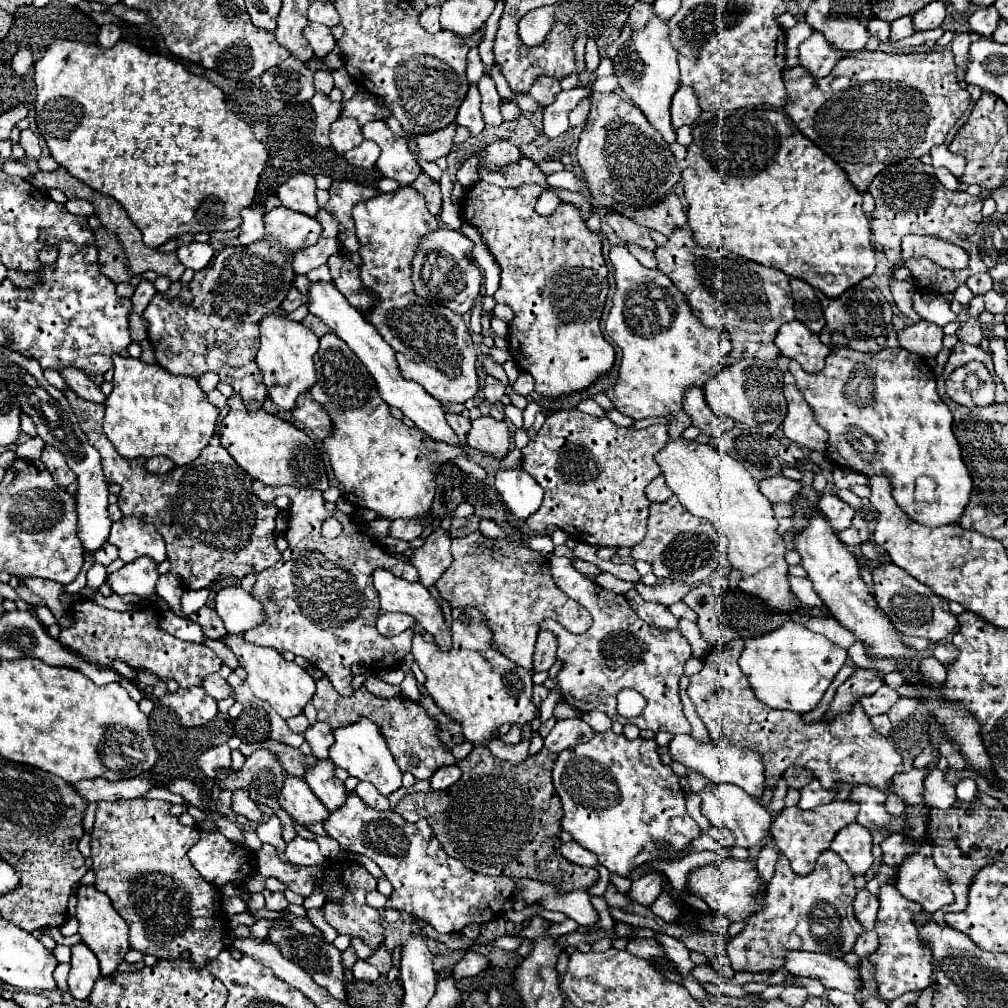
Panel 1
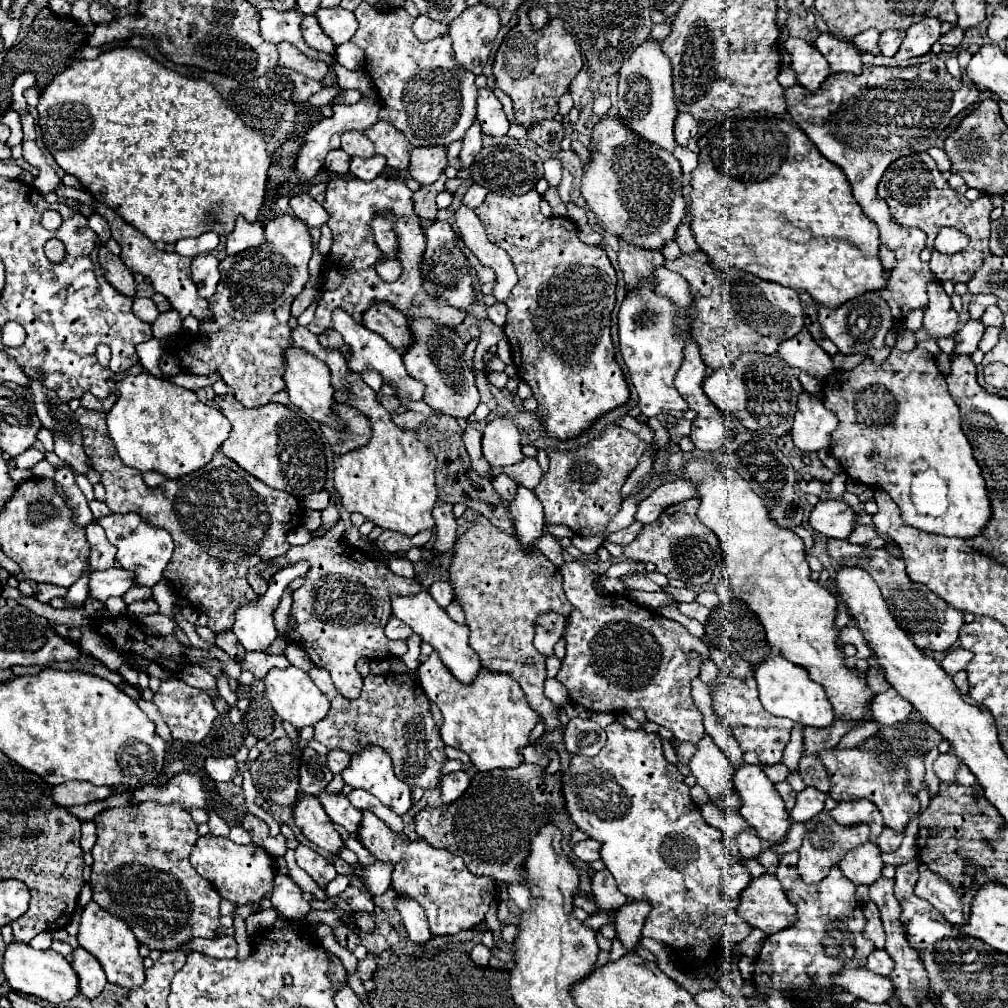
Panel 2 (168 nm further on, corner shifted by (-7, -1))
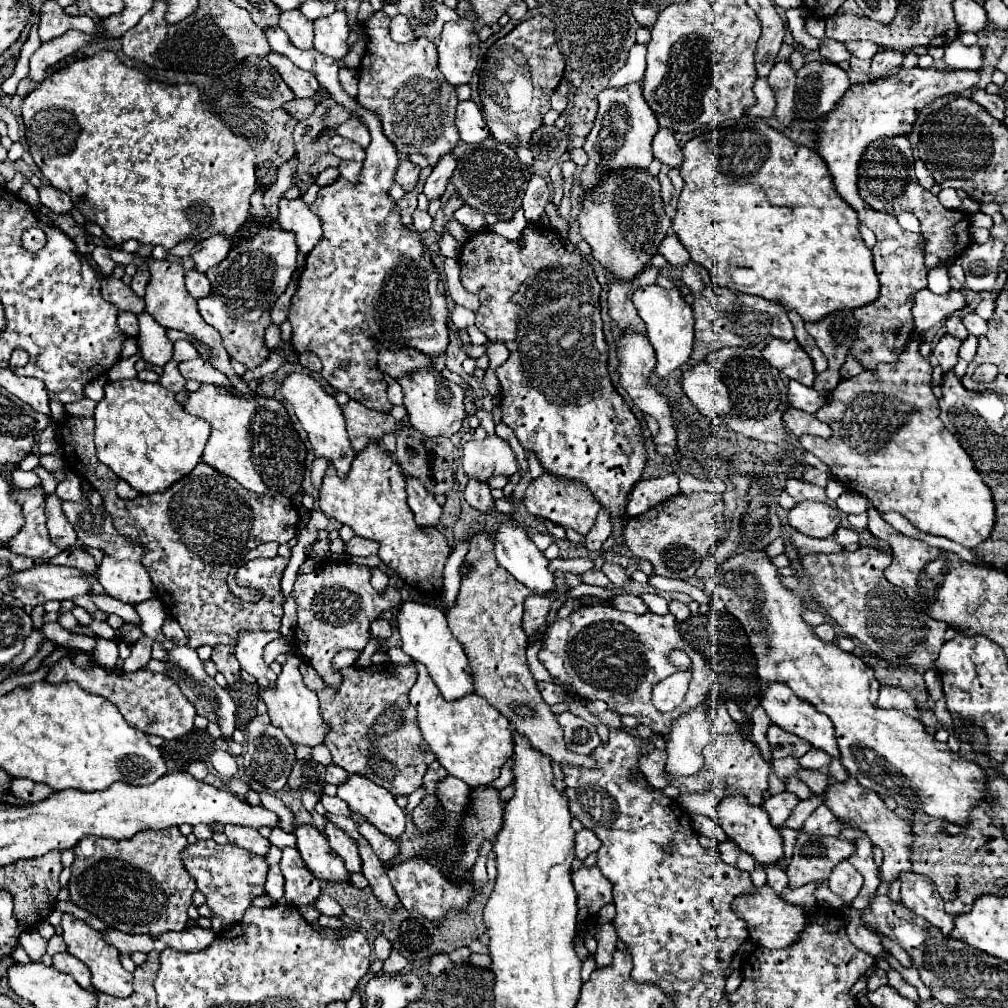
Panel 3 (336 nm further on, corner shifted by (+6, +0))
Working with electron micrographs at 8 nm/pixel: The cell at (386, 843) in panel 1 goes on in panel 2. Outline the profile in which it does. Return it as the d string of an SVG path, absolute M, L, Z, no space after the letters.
M364 811L358 837L360 843L376 859L394 863L392 887L398 893L416 899L424 907L432 935L456 935L458 931L482 923L490 907L490 901L498 895L494 879L472 875L464 867L462 859L444 849L434 849L424 839L418 839L414 843L408 841L406 837L402 839L398 833L390 831L380 819L376 819L376 815L372 815L370 811Z

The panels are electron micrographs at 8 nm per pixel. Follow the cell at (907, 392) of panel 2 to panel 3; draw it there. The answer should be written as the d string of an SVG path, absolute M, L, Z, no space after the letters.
M909 340L897 362L863 370L859 376L841 380L837 388L829 392L825 406L821 406L815 416L831 426L831 438L805 434L799 442L807 452L825 462L845 488L869 498L879 512L899 512L921 532L945 536L965 548L975 548L991 534L995 506L991 490L987 490L979 478L969 454L939 420L939 404L931 392L931 370L931 364L919 354L919 340Z

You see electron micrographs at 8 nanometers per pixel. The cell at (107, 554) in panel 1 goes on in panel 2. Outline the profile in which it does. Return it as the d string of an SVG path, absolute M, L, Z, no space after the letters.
M90 523L86 529L86 539L90 543L90 567L110 569L116 561L116 547L108 543L104 529L96 523Z

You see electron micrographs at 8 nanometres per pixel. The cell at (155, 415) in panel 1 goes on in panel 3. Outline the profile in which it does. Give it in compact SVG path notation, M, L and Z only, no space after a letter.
M139 378L107 382L105 396L97 404L93 418L97 458L141 494L163 492L169 484L187 476L201 462L211 436L211 424L187 414L175 394L161 384Z

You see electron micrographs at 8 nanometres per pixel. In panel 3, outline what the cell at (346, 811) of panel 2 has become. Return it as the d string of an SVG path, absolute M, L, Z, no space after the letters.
M335 824L325 826L325 836L329 838L329 844L331 844L333 852L343 858L345 868L349 872L361 872L361 858L359 858L357 842Z

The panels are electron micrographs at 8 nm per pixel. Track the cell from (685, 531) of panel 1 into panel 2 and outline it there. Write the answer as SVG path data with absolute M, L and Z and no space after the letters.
M694 497L664 509L658 521L644 525L640 537L636 537L636 541L624 547L624 557L654 563L658 573L666 575L668 579L680 579L688 587L700 587L708 583L716 567L722 563L722 551L716 533L712 533L708 527L704 527L704 523L698 521L696 517L698 505L700 501L698 497Z

